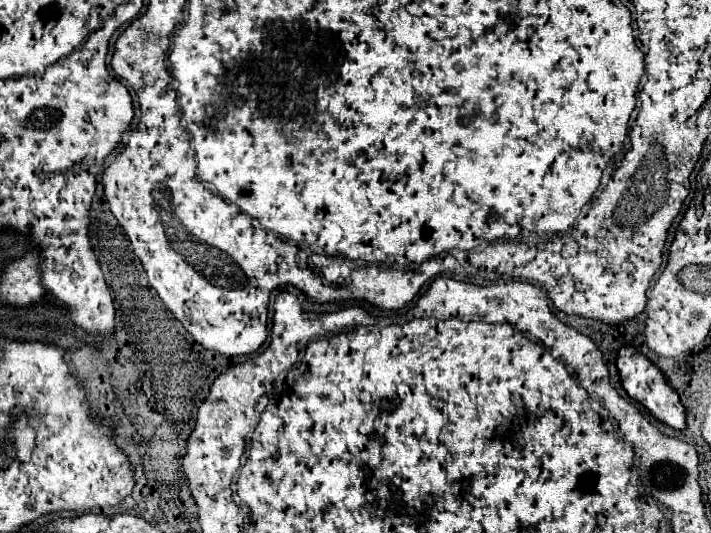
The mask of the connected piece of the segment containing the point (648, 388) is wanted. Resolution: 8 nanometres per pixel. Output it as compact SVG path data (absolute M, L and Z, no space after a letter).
M624 346L618 352L616 364L618 364L618 370L620 370L622 386L624 386L624 390L628 392L630 398L640 402L656 420L664 422L666 426L670 426L674 430L684 430L686 428L686 410L680 404L678 394L672 390L672 386L666 382L664 374L648 358L644 358L636 348Z

